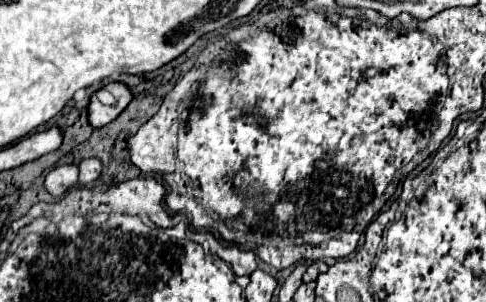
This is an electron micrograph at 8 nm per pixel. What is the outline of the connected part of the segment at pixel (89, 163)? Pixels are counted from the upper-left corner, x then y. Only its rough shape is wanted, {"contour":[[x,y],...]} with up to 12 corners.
{"contour":[[97,158],[79,162],[79,182],[91,184],[101,176]]}

